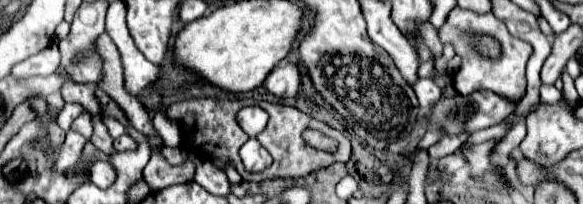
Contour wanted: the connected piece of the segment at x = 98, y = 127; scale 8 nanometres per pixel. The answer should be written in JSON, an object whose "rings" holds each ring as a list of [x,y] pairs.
{"rings":[[[96,119],[96,121],[94,121],[94,135],[92,135],[92,139],[90,139],[90,141],[94,143],[94,147],[96,147],[96,149],[100,149],[100,151],[102,151],[102,153],[106,153],[106,155],[114,155],[114,153],[116,153],[114,143],[112,143],[112,137],[110,137],[108,129],[102,125],[102,121],[100,121],[100,119]]]}

